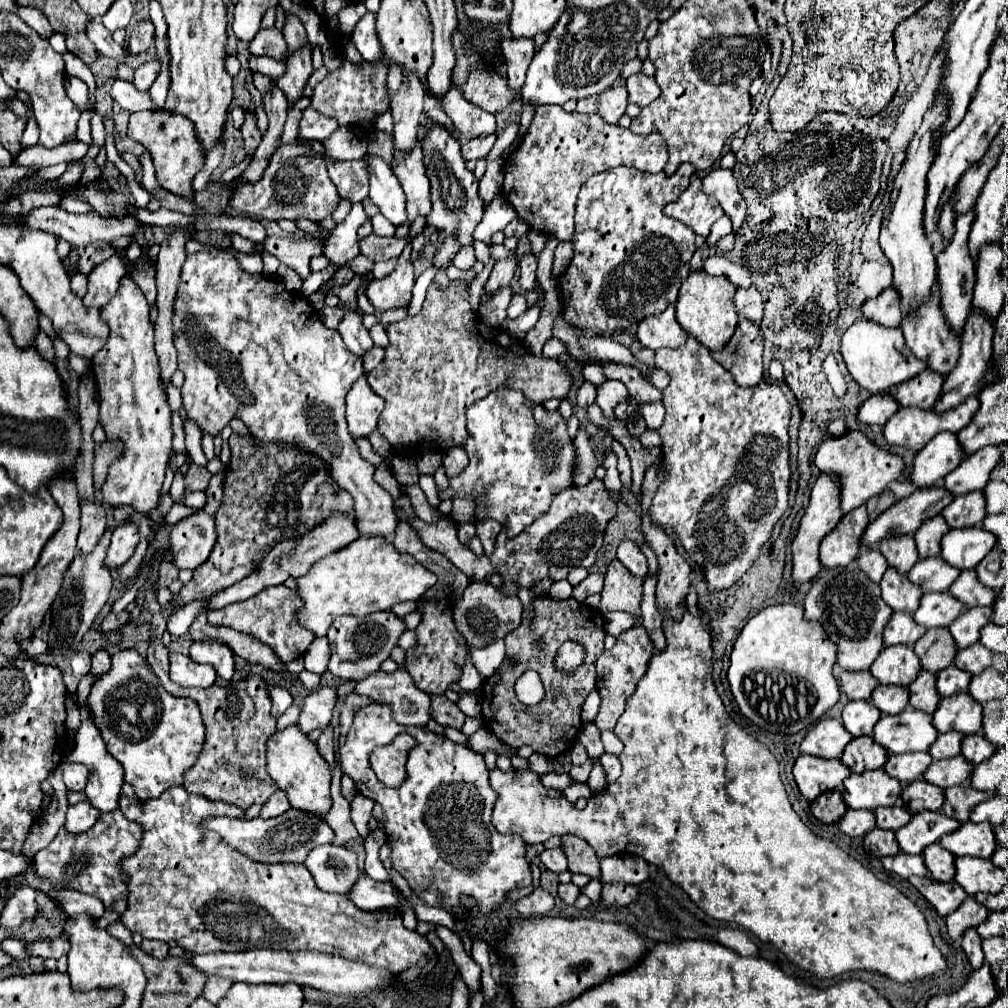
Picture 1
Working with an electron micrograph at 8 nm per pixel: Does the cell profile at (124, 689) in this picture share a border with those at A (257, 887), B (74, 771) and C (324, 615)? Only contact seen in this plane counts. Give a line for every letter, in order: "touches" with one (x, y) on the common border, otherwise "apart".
A: touches (162, 793)
B: apart
C: apart

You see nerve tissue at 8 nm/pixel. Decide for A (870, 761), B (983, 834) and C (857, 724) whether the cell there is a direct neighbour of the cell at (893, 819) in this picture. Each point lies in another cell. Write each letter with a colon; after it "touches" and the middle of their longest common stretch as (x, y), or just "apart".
A: apart
B: apart
C: apart

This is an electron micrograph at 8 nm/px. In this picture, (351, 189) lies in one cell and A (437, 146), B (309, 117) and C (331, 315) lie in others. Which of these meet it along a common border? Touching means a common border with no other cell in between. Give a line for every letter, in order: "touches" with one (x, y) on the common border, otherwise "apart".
A: apart
B: touches (311, 139)
C: apart

